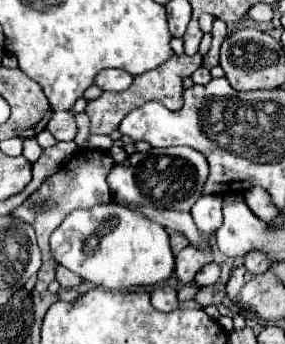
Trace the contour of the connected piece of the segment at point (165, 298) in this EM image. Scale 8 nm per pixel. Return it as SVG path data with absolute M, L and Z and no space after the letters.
M159 285L151 291L151 303L159 311L173 311L177 309L177 291L169 285Z

